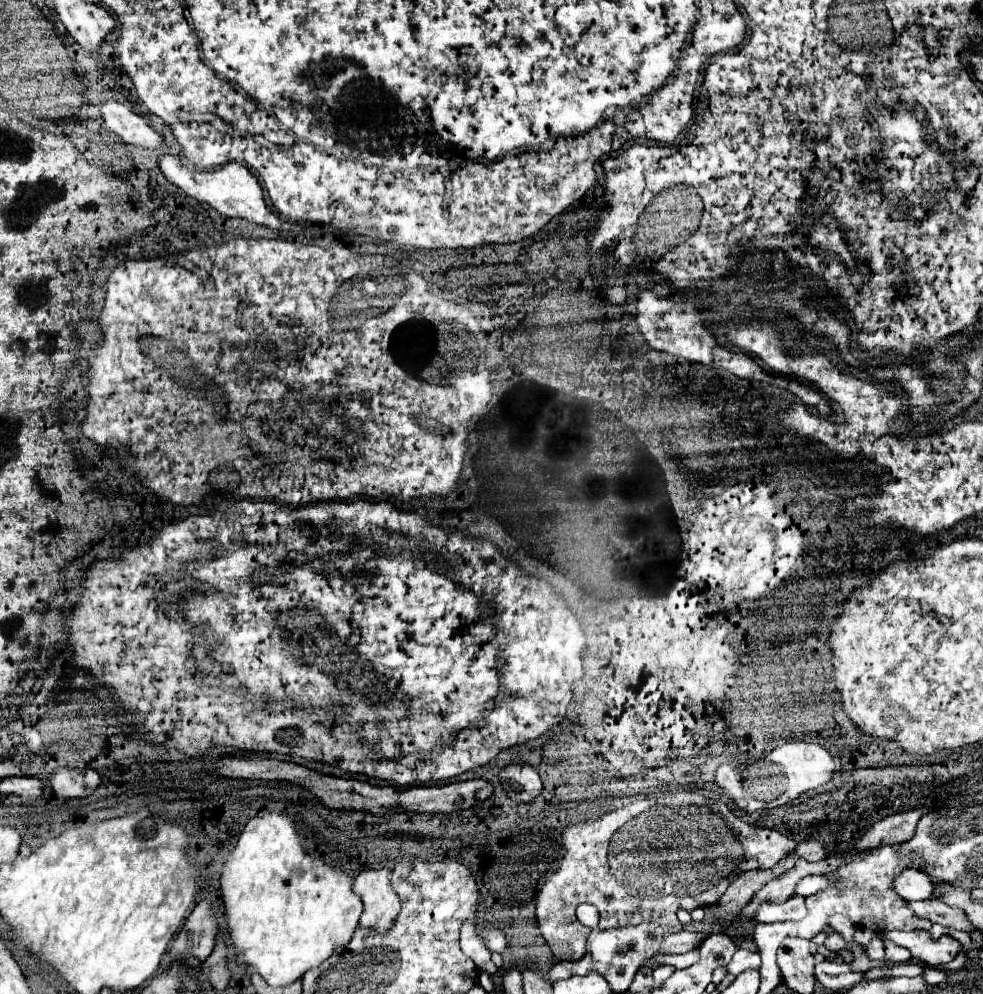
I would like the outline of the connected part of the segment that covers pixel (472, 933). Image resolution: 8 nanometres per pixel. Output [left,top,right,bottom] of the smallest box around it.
[460,923,502,975]

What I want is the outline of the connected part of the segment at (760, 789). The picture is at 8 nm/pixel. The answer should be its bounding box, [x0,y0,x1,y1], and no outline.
[716,741,834,813]

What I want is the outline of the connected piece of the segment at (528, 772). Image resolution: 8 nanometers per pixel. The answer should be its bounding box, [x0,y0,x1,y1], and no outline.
[500,763,542,803]

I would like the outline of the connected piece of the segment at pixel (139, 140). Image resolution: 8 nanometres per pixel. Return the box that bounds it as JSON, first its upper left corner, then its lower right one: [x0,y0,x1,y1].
[100,101,166,149]

